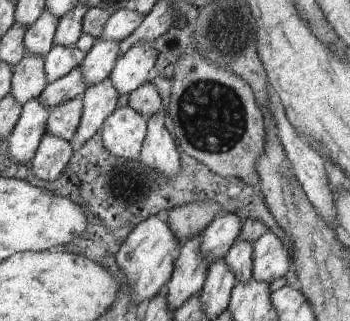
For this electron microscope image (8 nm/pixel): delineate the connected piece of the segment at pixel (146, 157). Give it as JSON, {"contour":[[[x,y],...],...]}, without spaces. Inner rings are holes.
{"contour":[[[162,107],[149,117],[147,137],[142,143],[140,161],[147,167],[155,167],[155,171],[167,175],[167,179],[173,179],[181,173],[181,159],[177,145],[163,123],[163,111],[165,109]]]}

